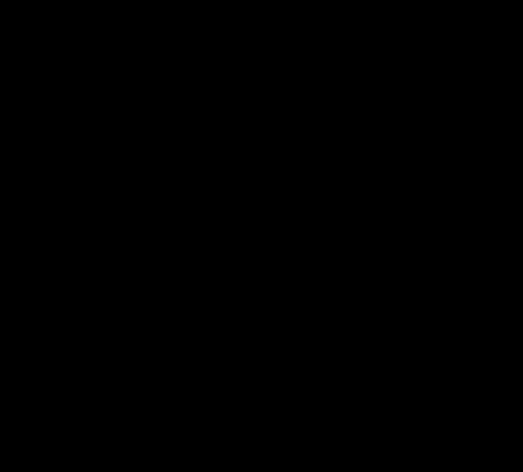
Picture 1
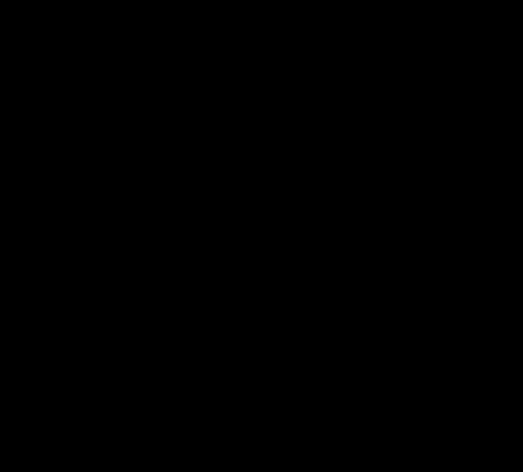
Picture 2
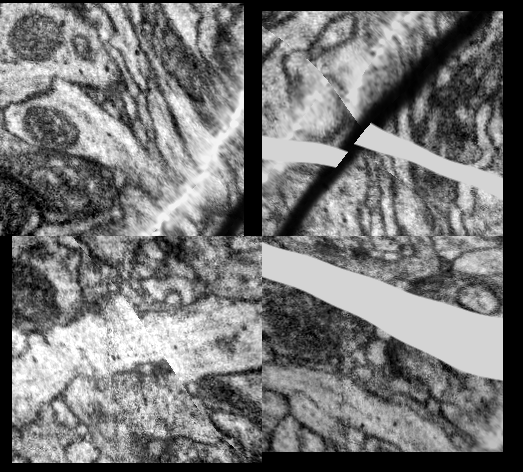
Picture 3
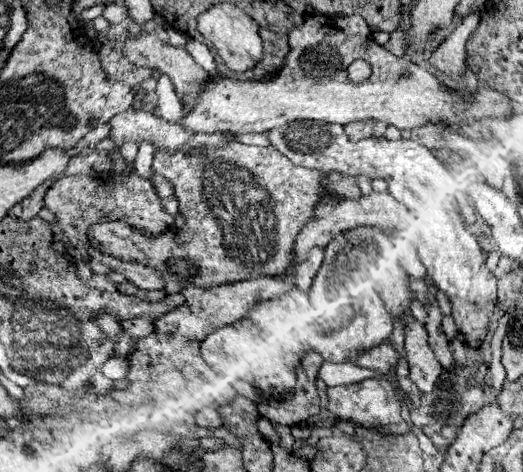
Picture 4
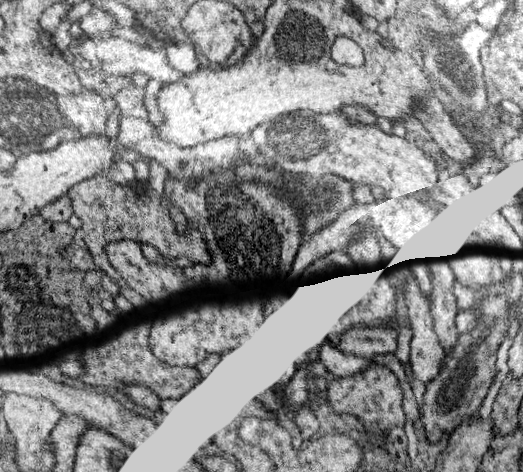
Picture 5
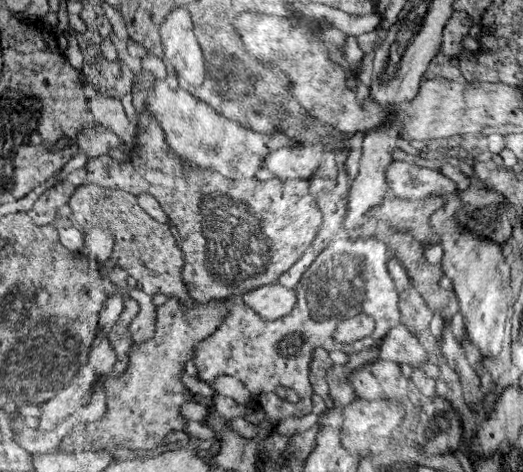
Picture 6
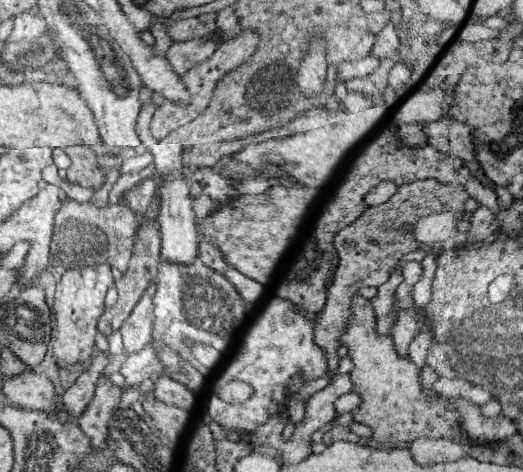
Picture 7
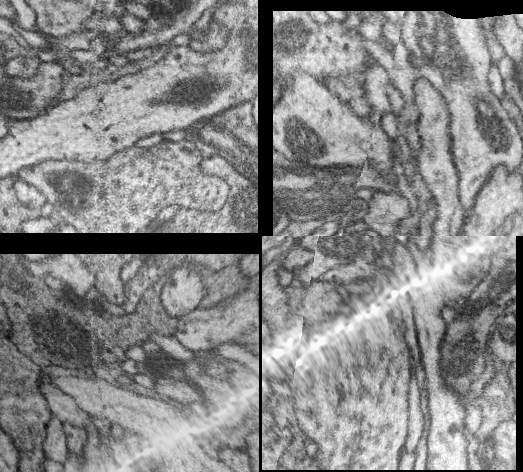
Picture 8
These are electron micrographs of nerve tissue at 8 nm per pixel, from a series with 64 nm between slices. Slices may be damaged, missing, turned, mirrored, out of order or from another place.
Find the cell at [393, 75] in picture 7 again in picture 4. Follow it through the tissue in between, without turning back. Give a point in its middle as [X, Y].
[140, 11]

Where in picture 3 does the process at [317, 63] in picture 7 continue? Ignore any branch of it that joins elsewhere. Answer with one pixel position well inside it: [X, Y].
[34, 40]

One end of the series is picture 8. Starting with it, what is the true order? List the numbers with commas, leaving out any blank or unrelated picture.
8, 3, 5, 4, 6, 7

